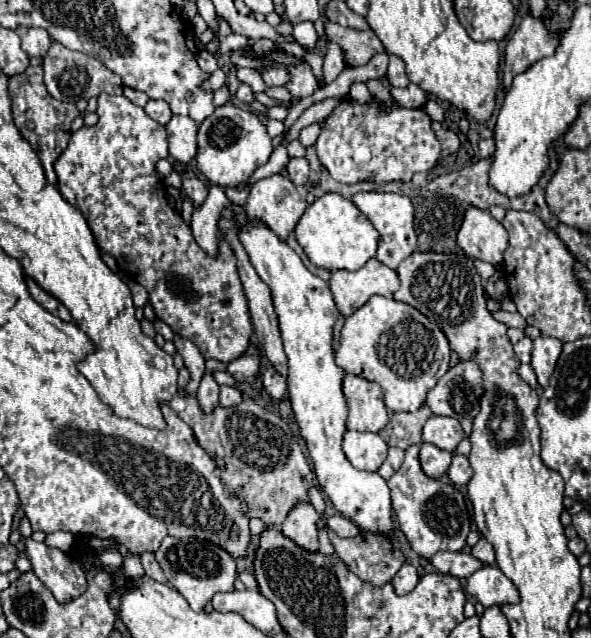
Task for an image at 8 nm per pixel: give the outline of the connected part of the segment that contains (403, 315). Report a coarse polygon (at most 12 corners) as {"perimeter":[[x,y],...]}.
{"perimeter":[[373,295],[345,319],[335,363],[417,411],[449,369],[445,333]]}

